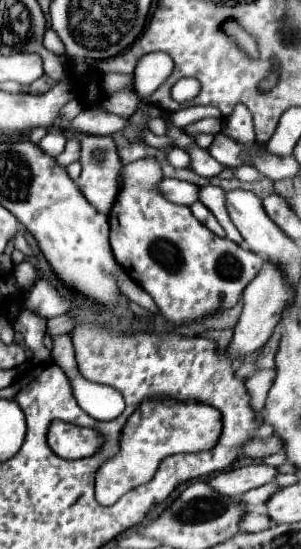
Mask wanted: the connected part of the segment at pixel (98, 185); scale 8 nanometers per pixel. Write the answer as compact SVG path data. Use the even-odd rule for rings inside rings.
M66 133L66 137L76 137L82 143L82 155L80 155L82 175L76 181L78 189L82 191L86 201L90 201L90 205L94 205L100 213L108 215L118 195L116 179L122 167L114 141L110 137L94 137L94 135ZM102 149L104 157L96 157L96 151Z

